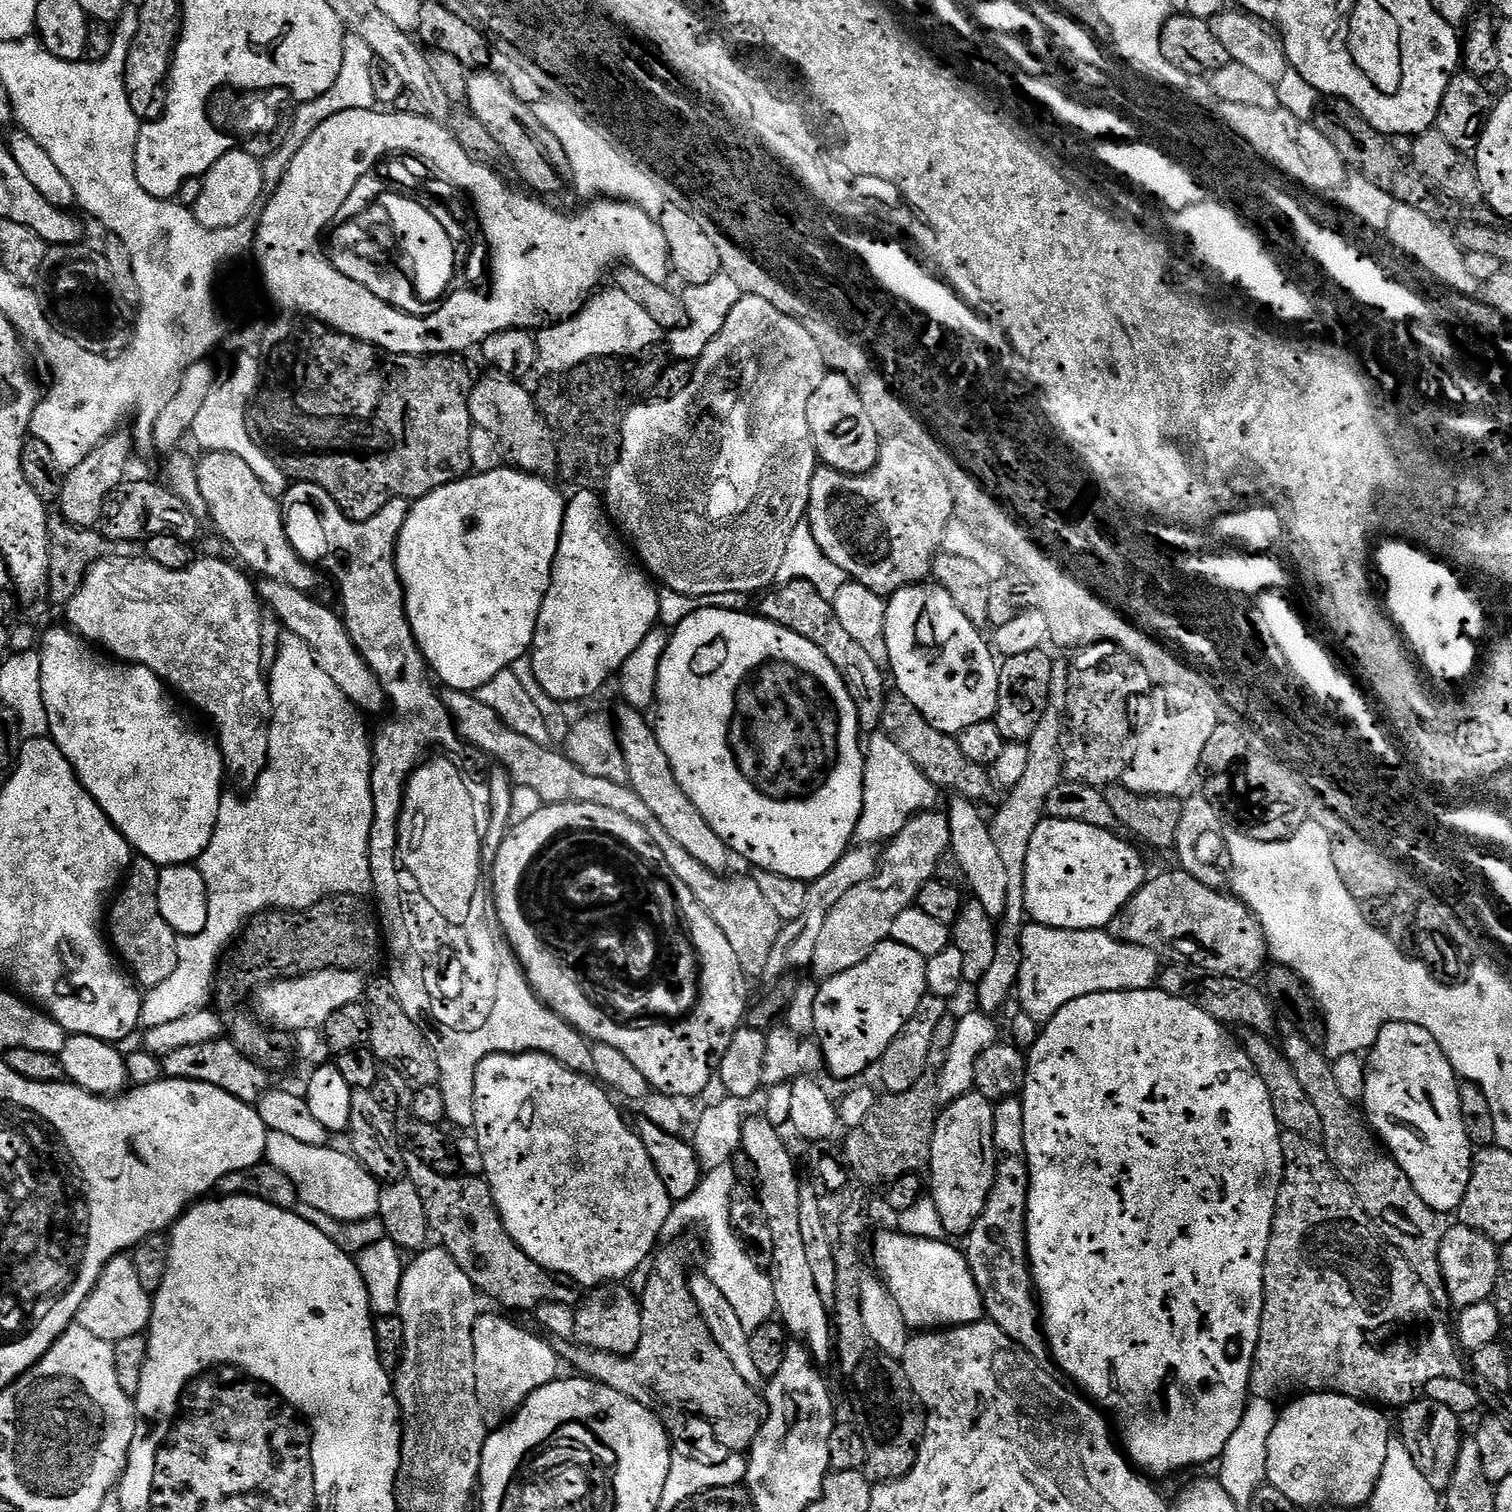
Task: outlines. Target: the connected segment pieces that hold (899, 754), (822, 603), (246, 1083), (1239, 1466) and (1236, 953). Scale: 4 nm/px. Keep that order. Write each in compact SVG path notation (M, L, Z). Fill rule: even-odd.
M876 734L869 740L872 741L867 741L864 758L862 814L858 818L854 840L857 845L880 846L894 839L917 812L935 809L938 789L918 766L914 766L914 762L910 762L910 754L895 744L891 736Z
M792 580L788 584L780 584L765 591L759 600L758 612L765 620L794 630L794 634L802 634L802 638L814 642L814 646L821 648L826 658L834 662L838 674L842 674L848 684L850 698L854 698L861 729L868 734L875 733L884 722L884 707L890 695L889 681L885 669L874 662L874 658L870 658L870 654L866 654L866 650L862 650L862 646L854 642L854 637L844 629L842 622L838 622L838 614L832 609L832 600L808 580Z
M231 1039L210 1040L198 1045L182 1046L180 1050L167 1052L162 1057L162 1072L165 1077L174 1080L193 1080L218 1086L218 1090L226 1090L226 1094L234 1094L242 1102L255 1105L263 1092L270 1087L268 1069L258 1066L246 1054L236 1049Z
M1252 1396L1244 1405L1242 1422L1238 1422L1238 1430L1234 1430L1234 1438L1226 1442L1226 1450L1219 1461L1218 1479L1222 1487L1230 1494L1237 1509L1251 1509L1254 1494L1261 1484L1268 1479L1266 1470L1266 1454L1270 1446L1270 1434L1274 1434L1274 1426L1278 1415L1277 1405L1266 1398Z
M1183 870L1164 872L1161 876L1145 879L1144 885L1124 903L1120 913L1113 918L1110 931L1118 940L1127 944L1137 944L1147 948L1159 949L1160 944L1165 944L1172 952L1177 952L1177 957L1185 961L1200 965L1207 972L1216 972L1219 976L1229 976L1239 980L1252 980L1256 975L1265 971L1269 963L1268 938L1260 920L1247 908L1244 901L1235 895L1227 894L1218 888L1211 888L1198 878L1194 878Z

